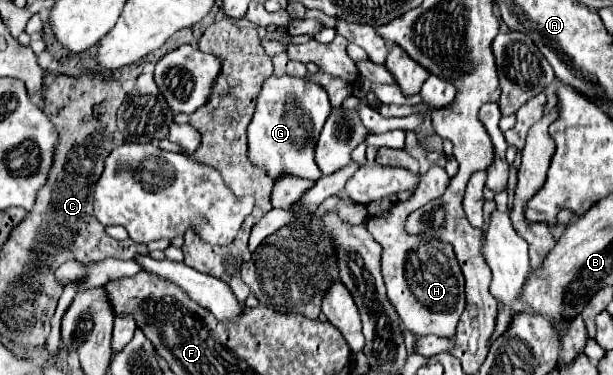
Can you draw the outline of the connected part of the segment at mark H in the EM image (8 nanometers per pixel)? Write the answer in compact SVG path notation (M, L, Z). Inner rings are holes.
M433 165L423 179L415 195L407 201L397 201L385 215L373 215L367 219L365 227L373 239L383 247L381 251L381 273L387 287L387 299L399 313L401 321L415 335L439 335L449 337L457 327L457 319L465 307L465 285L463 273L453 253L453 247L429 235L409 235L405 231L405 221L409 213L423 207L445 193L449 185L449 175L443 167Z

